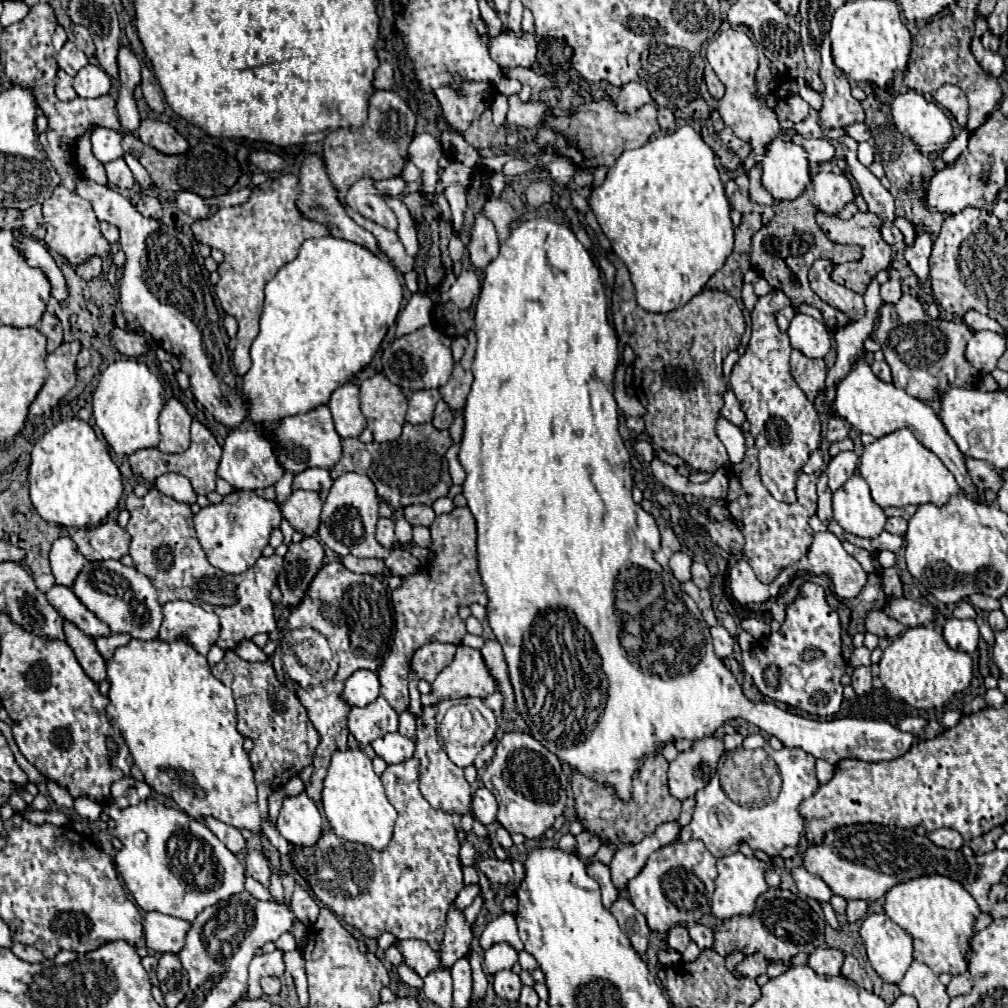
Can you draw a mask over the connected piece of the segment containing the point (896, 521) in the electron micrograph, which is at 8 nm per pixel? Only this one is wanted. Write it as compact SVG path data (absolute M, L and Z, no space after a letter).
M888 518L888 522L886 522L886 532L904 536L904 534L906 534L906 520L904 520L904 518Z

